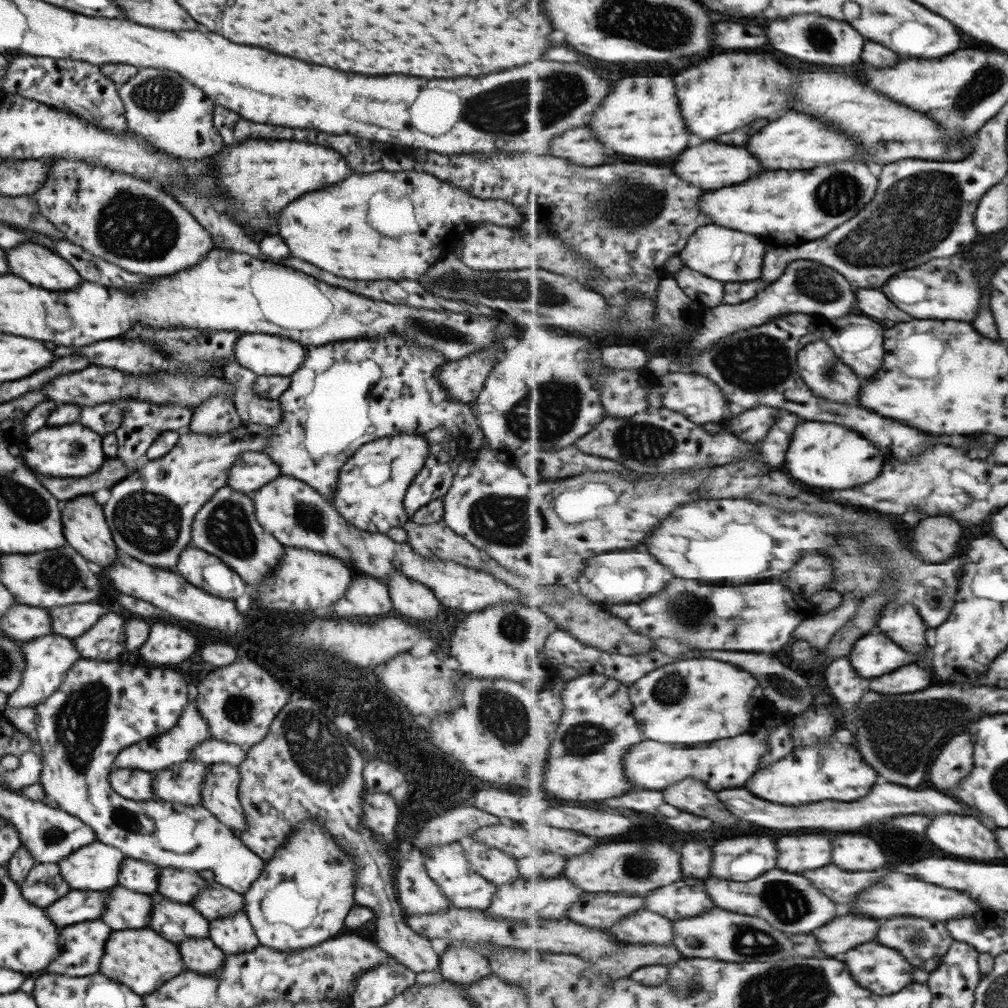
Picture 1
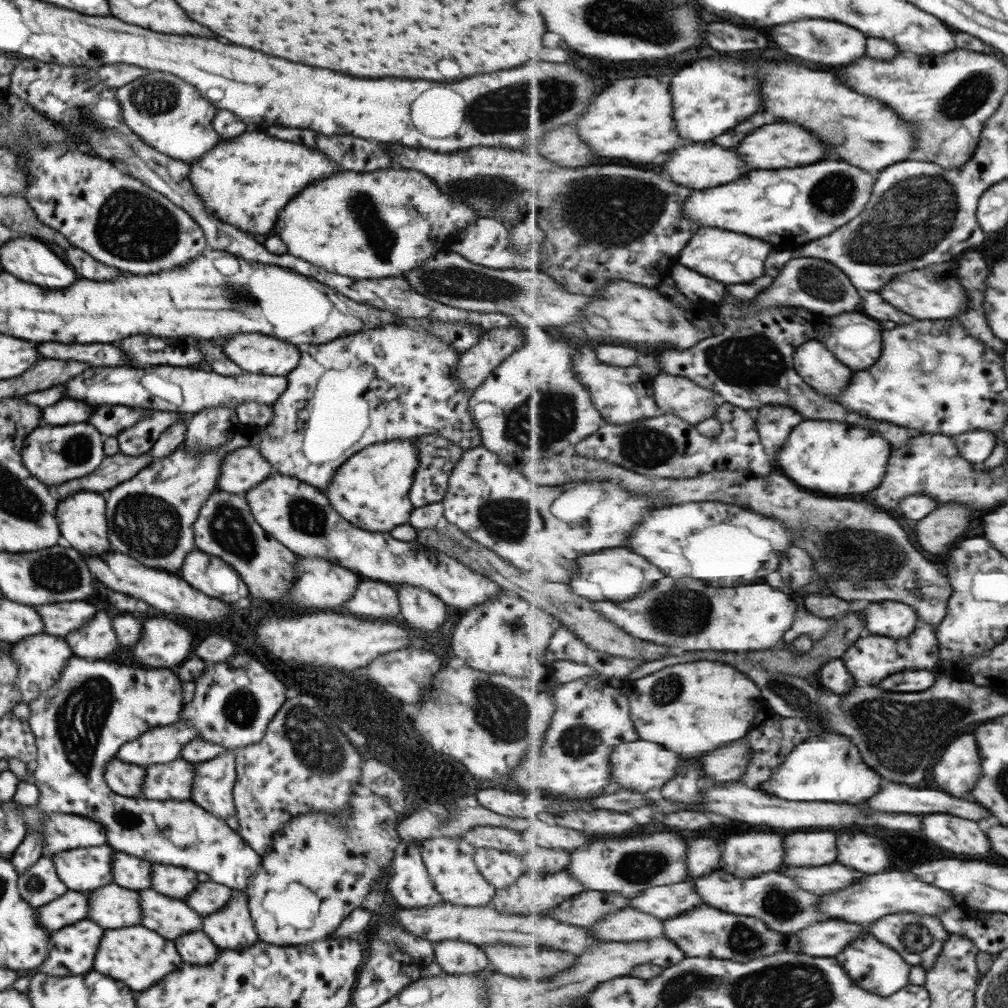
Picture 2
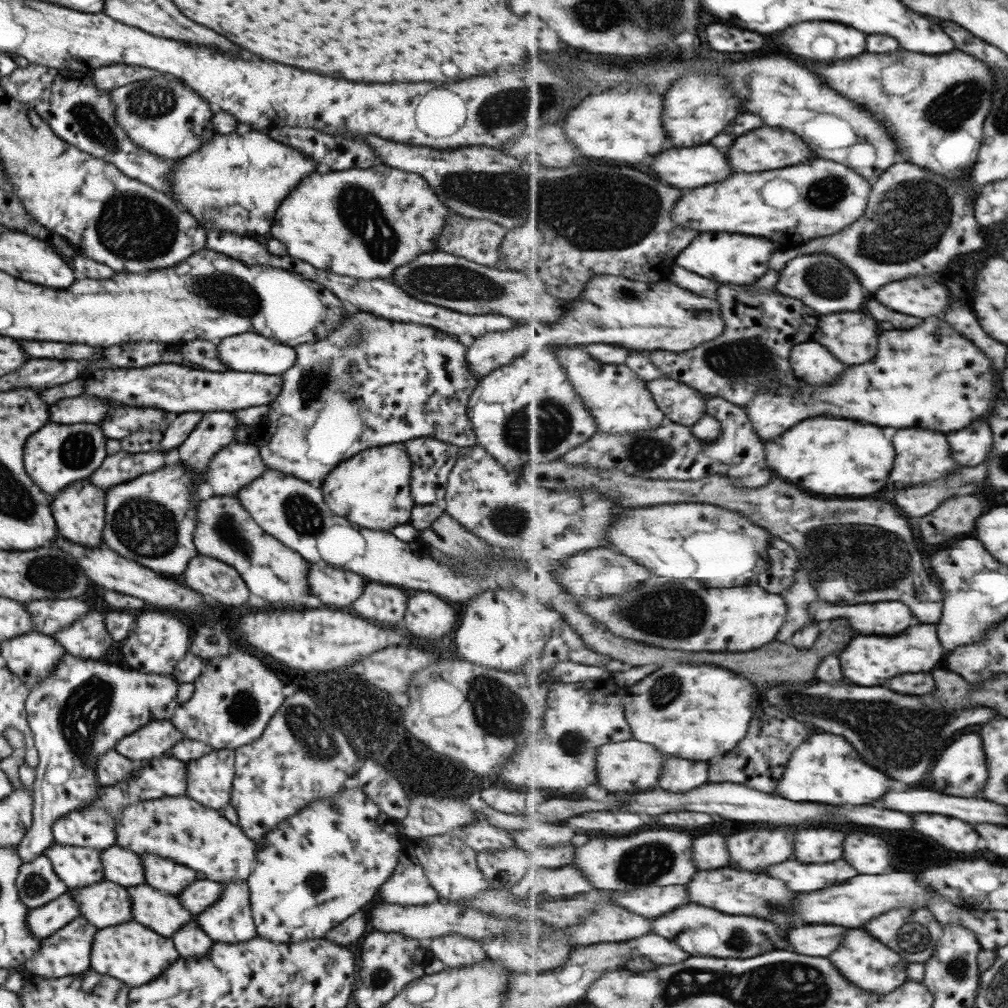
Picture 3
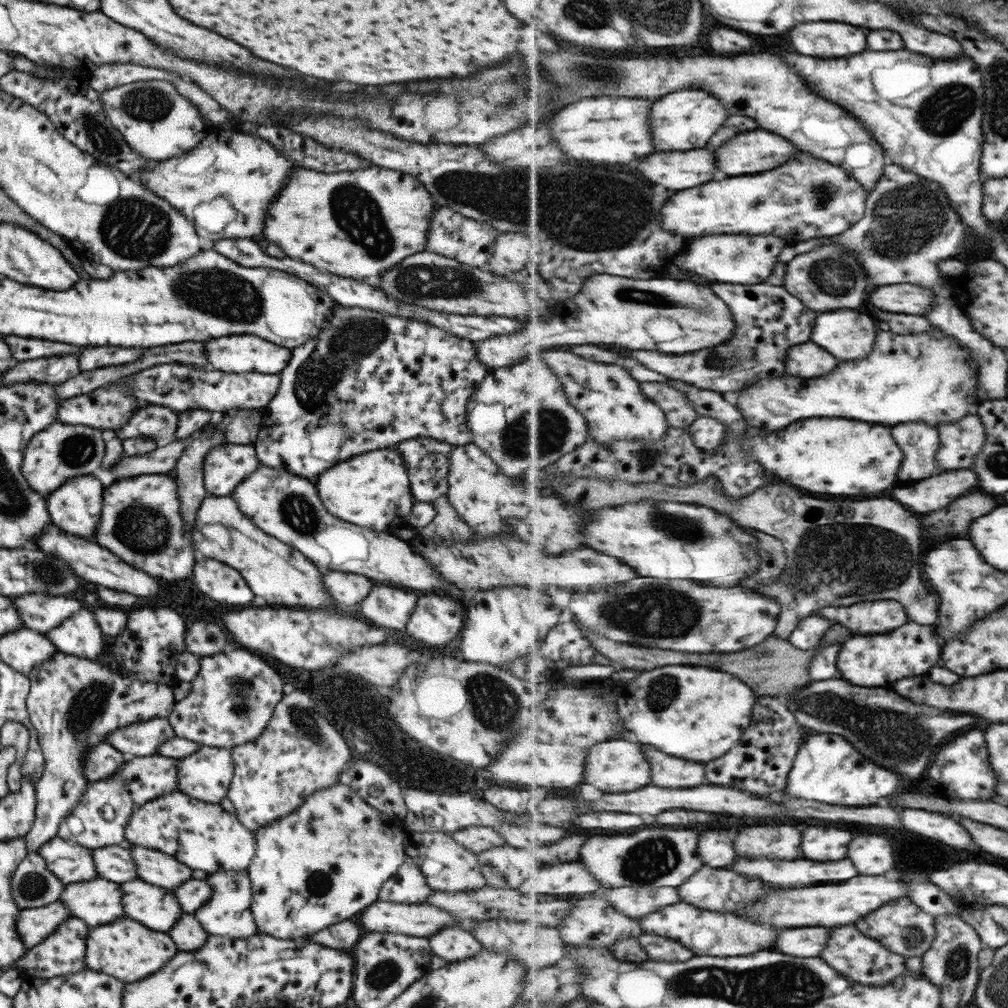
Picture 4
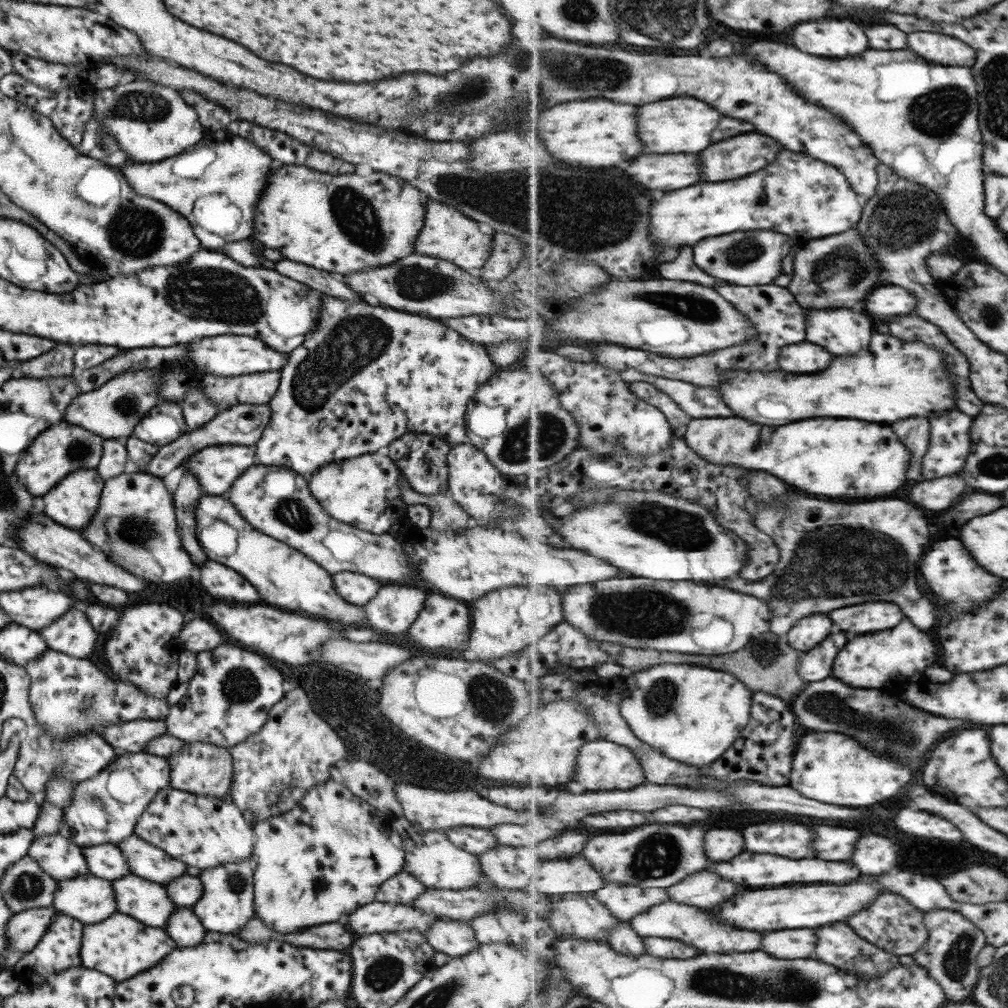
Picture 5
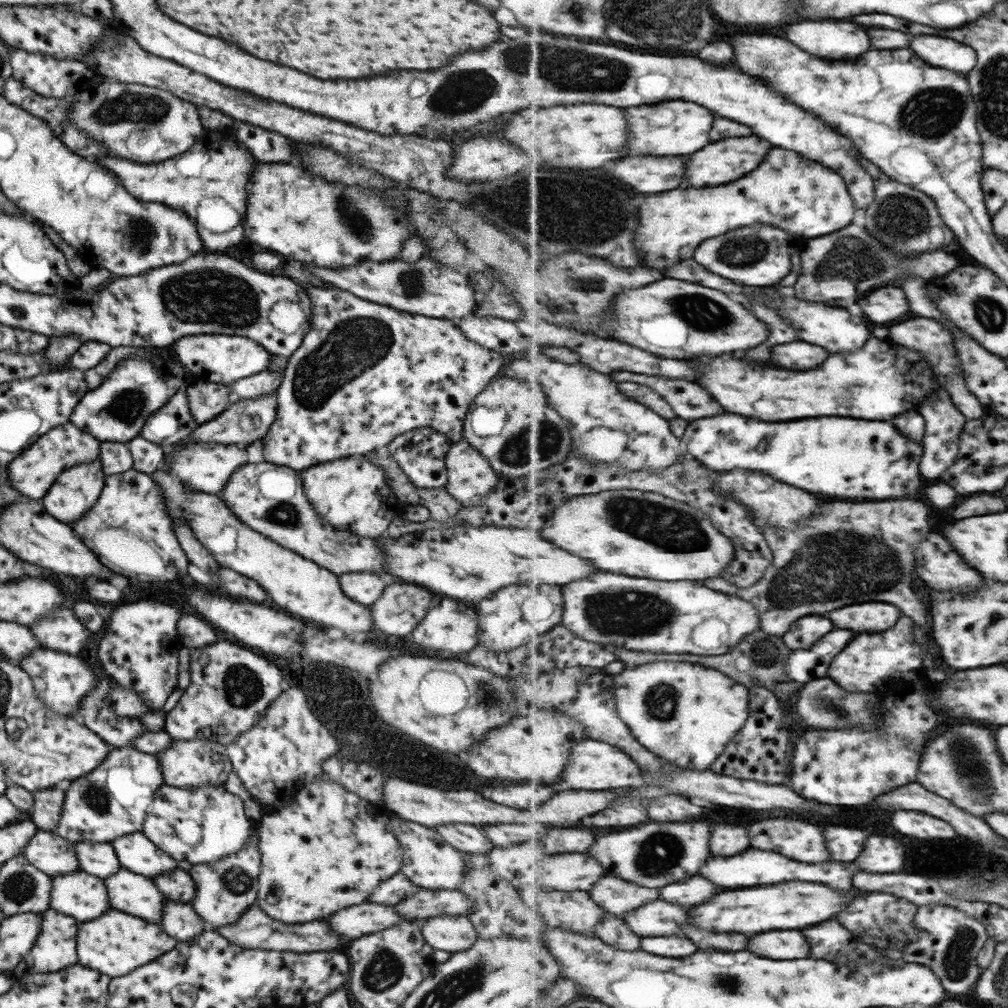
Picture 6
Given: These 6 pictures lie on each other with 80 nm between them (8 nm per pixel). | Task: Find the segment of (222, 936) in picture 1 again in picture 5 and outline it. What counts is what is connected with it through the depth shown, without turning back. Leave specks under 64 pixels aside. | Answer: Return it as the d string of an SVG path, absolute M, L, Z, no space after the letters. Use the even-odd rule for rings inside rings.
M249 856L235 863L200 869L198 879L202 884L202 893L191 910L206 931L234 934L235 931L240 931L240 928L254 914L252 879L254 865Z

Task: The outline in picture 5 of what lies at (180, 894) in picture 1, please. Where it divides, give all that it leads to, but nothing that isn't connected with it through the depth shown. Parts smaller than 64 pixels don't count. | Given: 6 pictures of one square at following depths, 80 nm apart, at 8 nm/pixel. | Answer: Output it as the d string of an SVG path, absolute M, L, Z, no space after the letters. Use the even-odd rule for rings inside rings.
M131 834L121 839L116 847L121 851L130 872L149 882L164 885L169 879L185 873L186 864L141 837Z

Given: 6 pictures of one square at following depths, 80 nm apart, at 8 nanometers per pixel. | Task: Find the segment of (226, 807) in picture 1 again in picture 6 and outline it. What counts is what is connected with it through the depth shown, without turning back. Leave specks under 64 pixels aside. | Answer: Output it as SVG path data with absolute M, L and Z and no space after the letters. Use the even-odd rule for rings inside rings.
M205 739L195 740L174 740L169 748L163 749L155 754L160 763L161 776L164 787L197 788L203 785L223 785L226 778L232 771L229 757L226 753L226 746L209 742Z

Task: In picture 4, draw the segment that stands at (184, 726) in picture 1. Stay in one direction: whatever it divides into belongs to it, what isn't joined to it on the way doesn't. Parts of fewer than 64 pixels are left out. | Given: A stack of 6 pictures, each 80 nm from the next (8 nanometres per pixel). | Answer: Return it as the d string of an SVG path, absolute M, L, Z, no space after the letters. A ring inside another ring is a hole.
M166 717L133 723L127 728L113 730L107 735L109 746L129 756L155 755L159 744L172 738L173 731Z

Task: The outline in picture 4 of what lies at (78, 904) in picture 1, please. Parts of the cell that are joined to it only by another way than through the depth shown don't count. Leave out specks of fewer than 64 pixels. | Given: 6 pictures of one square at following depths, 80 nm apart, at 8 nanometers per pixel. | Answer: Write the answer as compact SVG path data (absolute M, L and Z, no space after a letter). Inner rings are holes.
M60 900L39 908L20 909L15 921L16 933L25 948L31 948L69 916L68 908Z

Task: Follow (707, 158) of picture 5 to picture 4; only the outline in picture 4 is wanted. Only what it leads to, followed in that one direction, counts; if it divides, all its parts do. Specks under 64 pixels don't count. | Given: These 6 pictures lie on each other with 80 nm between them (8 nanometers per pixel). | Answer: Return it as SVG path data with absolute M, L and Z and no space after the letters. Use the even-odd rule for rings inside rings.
M745 132L729 140L723 148L715 148L715 160L727 176L741 176L777 168L796 155L796 146L773 132Z

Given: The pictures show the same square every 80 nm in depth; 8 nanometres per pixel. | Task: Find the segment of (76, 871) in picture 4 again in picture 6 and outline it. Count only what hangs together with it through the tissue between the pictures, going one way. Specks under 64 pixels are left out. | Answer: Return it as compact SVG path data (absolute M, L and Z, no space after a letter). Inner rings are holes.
M38 830L23 847L22 855L31 866L50 877L78 870L74 843L54 831Z

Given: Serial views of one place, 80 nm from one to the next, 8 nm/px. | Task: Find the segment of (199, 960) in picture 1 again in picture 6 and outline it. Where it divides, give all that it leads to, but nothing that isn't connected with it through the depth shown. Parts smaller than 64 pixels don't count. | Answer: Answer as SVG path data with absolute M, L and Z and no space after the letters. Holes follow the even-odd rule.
M165 899L159 925L167 936L185 942L207 929L204 920L193 910L190 903Z

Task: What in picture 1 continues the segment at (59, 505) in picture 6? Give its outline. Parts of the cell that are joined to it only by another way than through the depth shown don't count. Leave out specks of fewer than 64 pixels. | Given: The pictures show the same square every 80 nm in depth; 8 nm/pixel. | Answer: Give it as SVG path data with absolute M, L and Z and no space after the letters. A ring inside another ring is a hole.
M79 495L66 500L65 508L60 512L65 540L70 544L71 548L74 548L84 559L87 558L91 562L91 568L93 568L93 564L105 568L113 560L116 560L119 550L111 538L109 527L104 519L102 505L97 503L91 495Z

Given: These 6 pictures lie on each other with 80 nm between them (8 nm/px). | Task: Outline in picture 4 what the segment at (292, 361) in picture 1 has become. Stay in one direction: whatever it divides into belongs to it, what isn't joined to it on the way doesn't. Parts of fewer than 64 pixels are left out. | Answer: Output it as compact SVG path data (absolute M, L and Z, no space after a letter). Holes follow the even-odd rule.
M229 335L204 341L205 358L212 370L225 373L278 374L289 362L291 349L281 348L255 335Z

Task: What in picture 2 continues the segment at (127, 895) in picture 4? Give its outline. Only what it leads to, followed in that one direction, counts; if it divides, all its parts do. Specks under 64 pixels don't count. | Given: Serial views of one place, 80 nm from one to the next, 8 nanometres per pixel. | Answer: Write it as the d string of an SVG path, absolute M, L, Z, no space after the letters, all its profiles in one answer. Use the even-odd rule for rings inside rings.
M149 888L139 892L139 906L139 924L157 932L159 936L165 936L167 940L202 928L201 916L197 916L197 912L191 912L191 908L185 906L181 900L171 900Z

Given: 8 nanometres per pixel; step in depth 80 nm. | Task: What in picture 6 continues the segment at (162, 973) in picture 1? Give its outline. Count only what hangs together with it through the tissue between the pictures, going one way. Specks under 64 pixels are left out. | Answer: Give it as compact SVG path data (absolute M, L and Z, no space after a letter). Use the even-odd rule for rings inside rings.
M115 909L102 912L93 920L76 924L77 963L113 978L125 976L134 968L171 951L175 945L176 940L167 936L159 924Z

